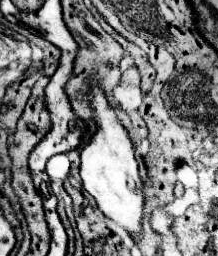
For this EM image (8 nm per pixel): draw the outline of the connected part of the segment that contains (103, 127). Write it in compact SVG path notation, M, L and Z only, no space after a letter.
M99 86L91 90L91 106L95 108L97 132L91 140L81 148L81 180L85 190L95 198L99 210L107 216L111 230L115 230L121 238L139 238L143 234L141 220L145 214L145 196L143 196L143 182L139 176L137 160L133 156L133 144L115 118L113 110L107 106L105 94Z

